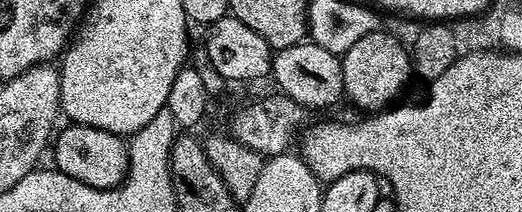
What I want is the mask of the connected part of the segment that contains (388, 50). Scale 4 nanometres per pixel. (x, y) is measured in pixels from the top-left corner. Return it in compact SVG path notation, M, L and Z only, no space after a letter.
M379 30L366 34L364 38L359 38L358 42L346 50L342 55L340 65L342 66L342 82L344 83L344 96L352 99L363 111L368 114L375 114L387 109L391 100L401 99L400 91L408 84L408 79L413 79L414 69L409 49L404 48L404 44L396 36L391 36L387 30Z

